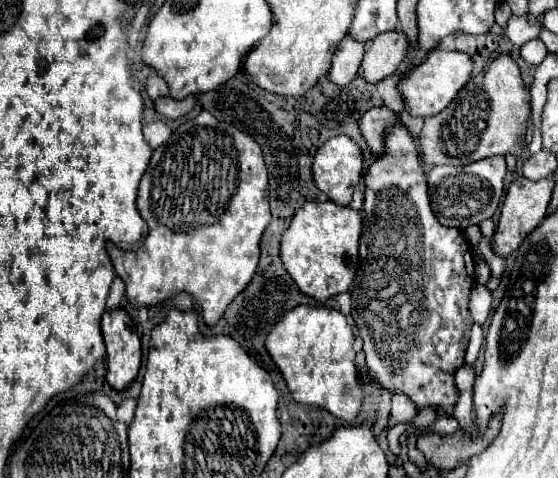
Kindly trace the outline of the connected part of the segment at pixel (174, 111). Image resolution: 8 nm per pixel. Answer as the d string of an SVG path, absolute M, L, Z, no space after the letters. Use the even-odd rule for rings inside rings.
M160 97L154 101L156 105L156 111L168 119L178 119L178 117L184 117L194 105L196 105L196 97L186 97L186 99L180 99L176 101L174 97Z

